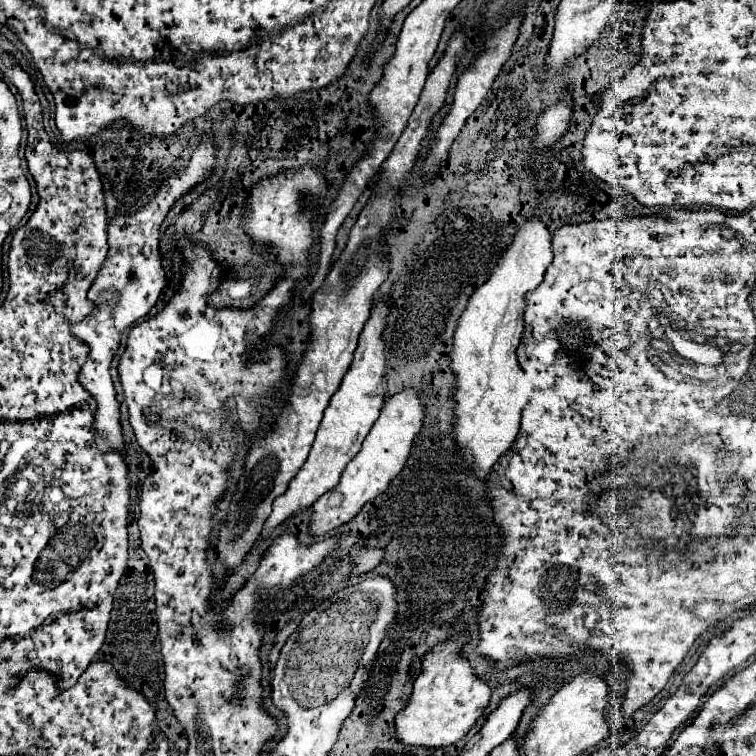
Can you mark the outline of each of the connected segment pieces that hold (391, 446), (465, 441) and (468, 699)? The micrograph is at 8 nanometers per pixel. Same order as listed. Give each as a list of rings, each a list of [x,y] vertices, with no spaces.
[[[405,389],[403,393],[397,393],[383,405],[381,415],[375,421],[373,429],[369,431],[367,439],[363,441],[361,451],[345,467],[341,483],[329,493],[325,493],[313,505],[313,517],[309,523],[309,533],[313,537],[327,535],[329,531],[349,523],[351,519],[357,517],[357,513],[363,509],[367,501],[375,499],[389,487],[391,479],[403,469],[409,457],[413,439],[421,431],[421,421],[423,421],[423,403],[413,389]]]
[[[537,217],[525,219],[501,261],[493,267],[489,281],[479,285],[469,297],[465,313],[457,319],[453,333],[451,367],[455,375],[455,425],[451,437],[457,439],[465,457],[465,469],[473,477],[487,477],[497,459],[513,445],[519,433],[521,409],[527,405],[533,383],[517,363],[515,349],[523,333],[523,309],[525,293],[535,289],[545,275],[545,269],[553,261],[551,233],[537,221]]]
[[[461,633],[459,637],[437,645],[429,655],[425,655],[423,671],[413,683],[409,703],[395,717],[395,735],[399,743],[425,749],[449,747],[463,739],[483,715],[485,707],[489,705],[491,691],[475,677],[467,659],[457,655],[457,649],[461,649],[465,643],[467,635]]]

